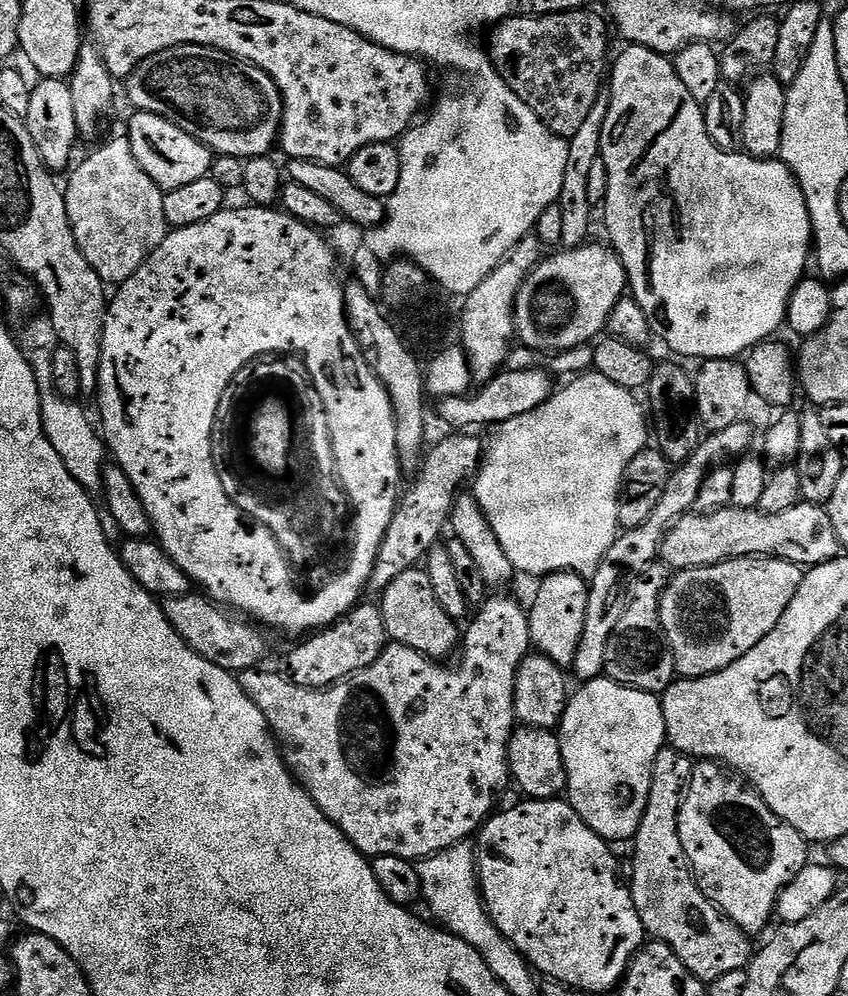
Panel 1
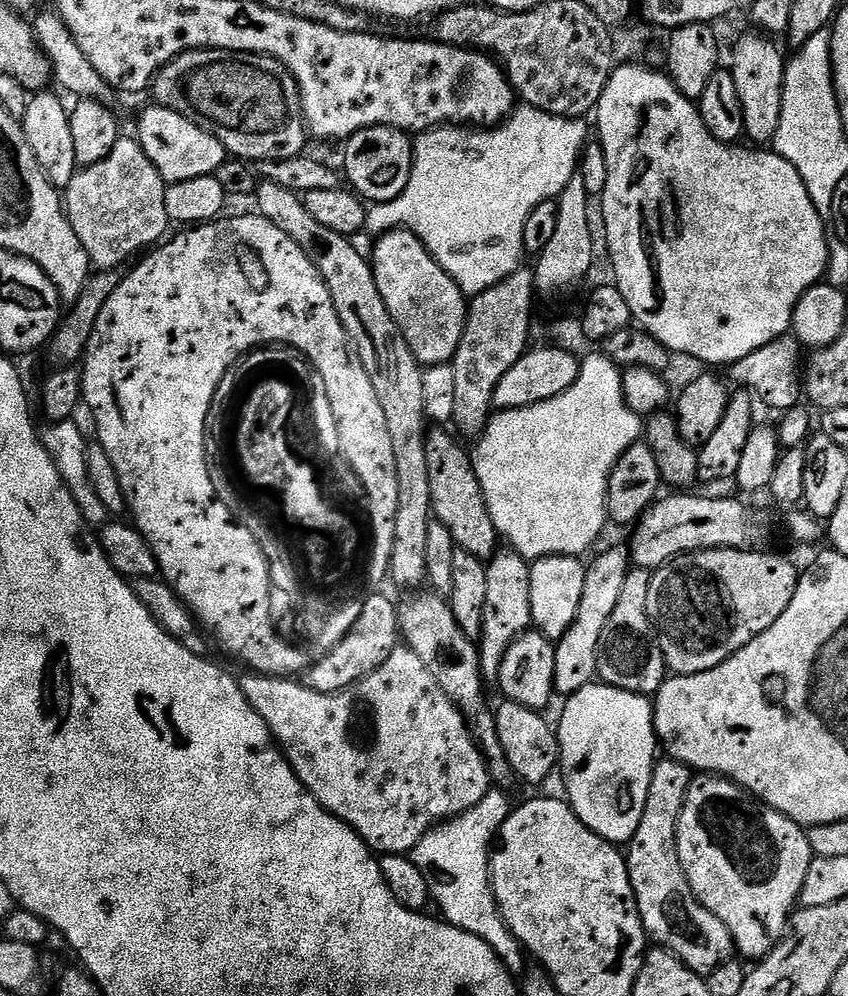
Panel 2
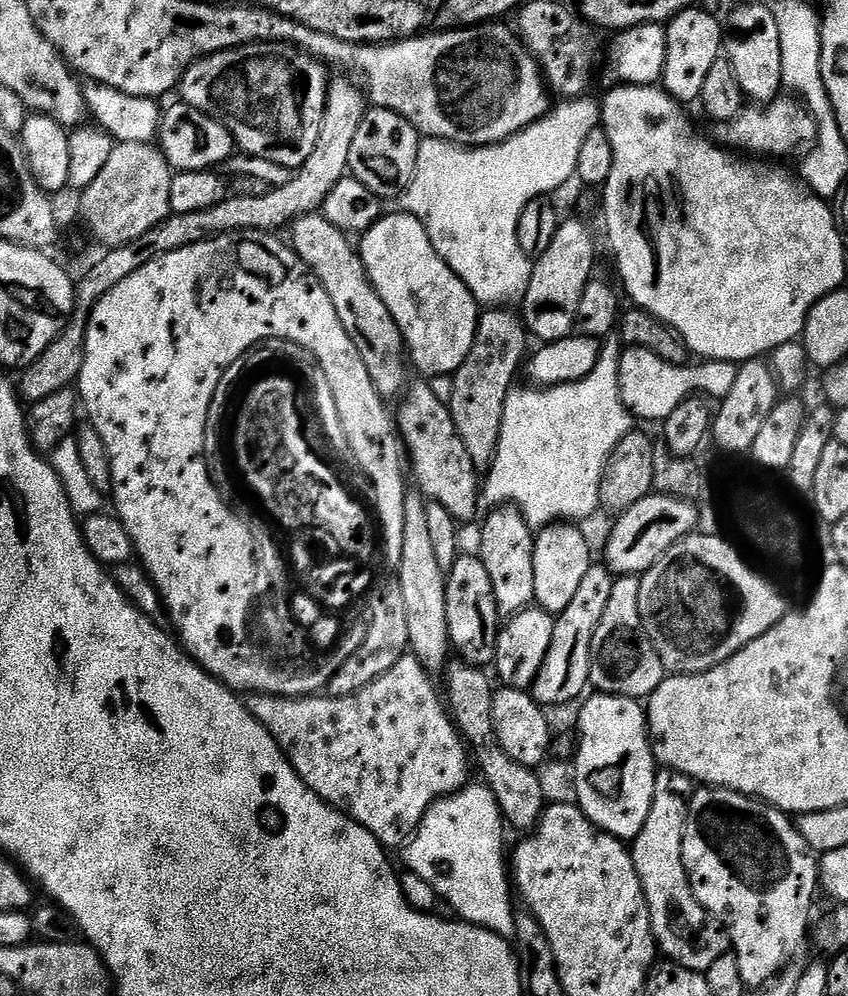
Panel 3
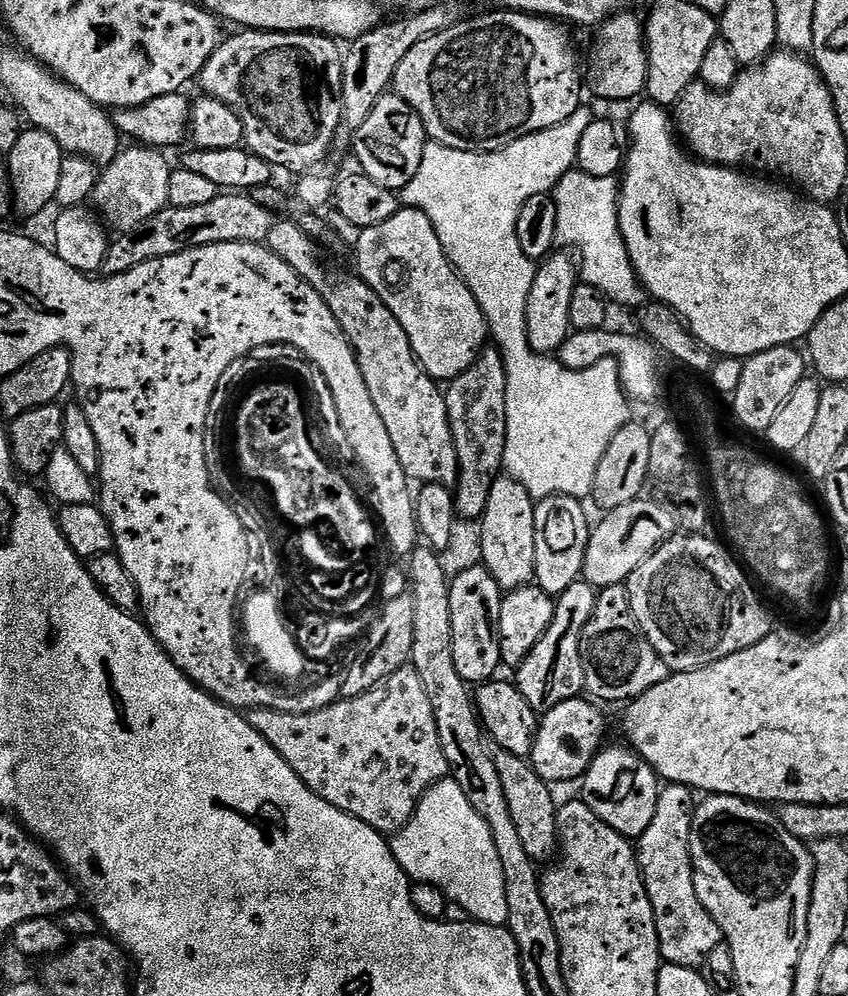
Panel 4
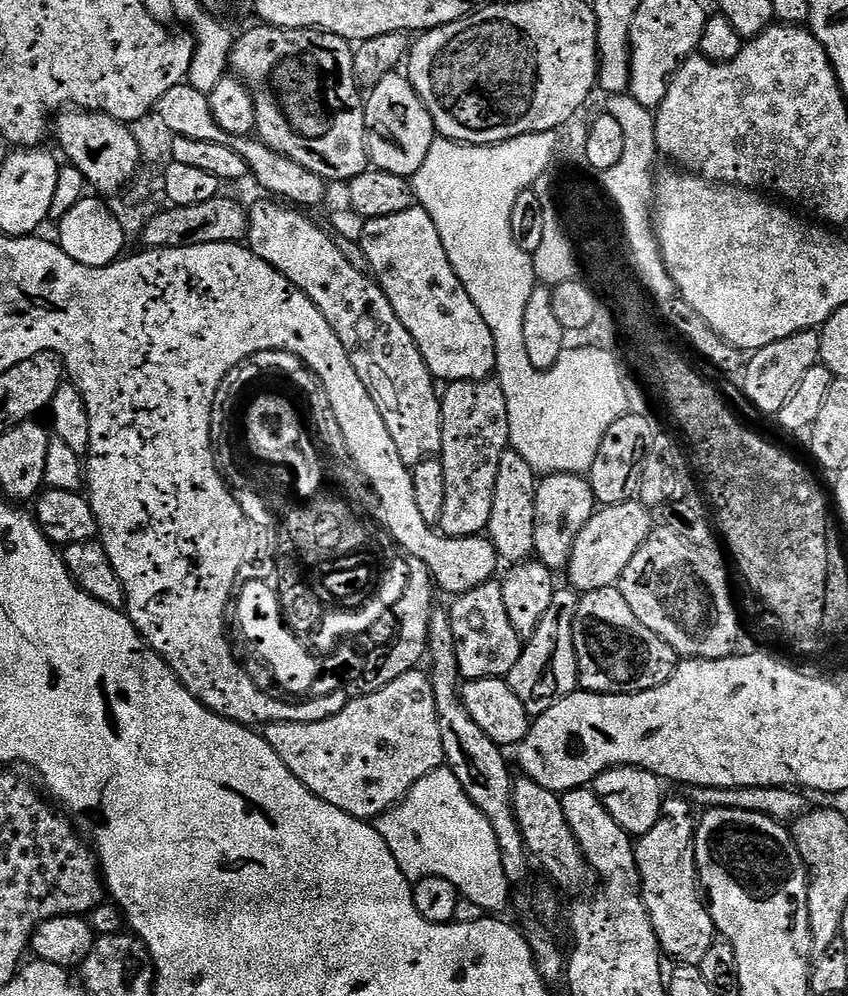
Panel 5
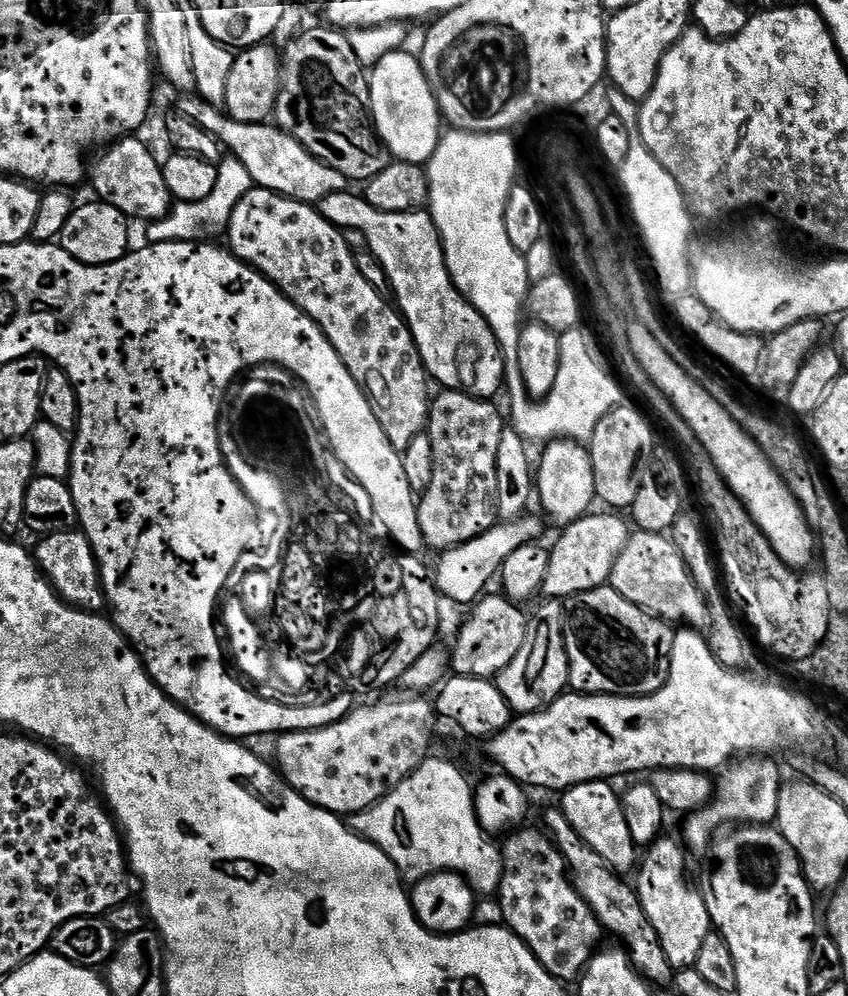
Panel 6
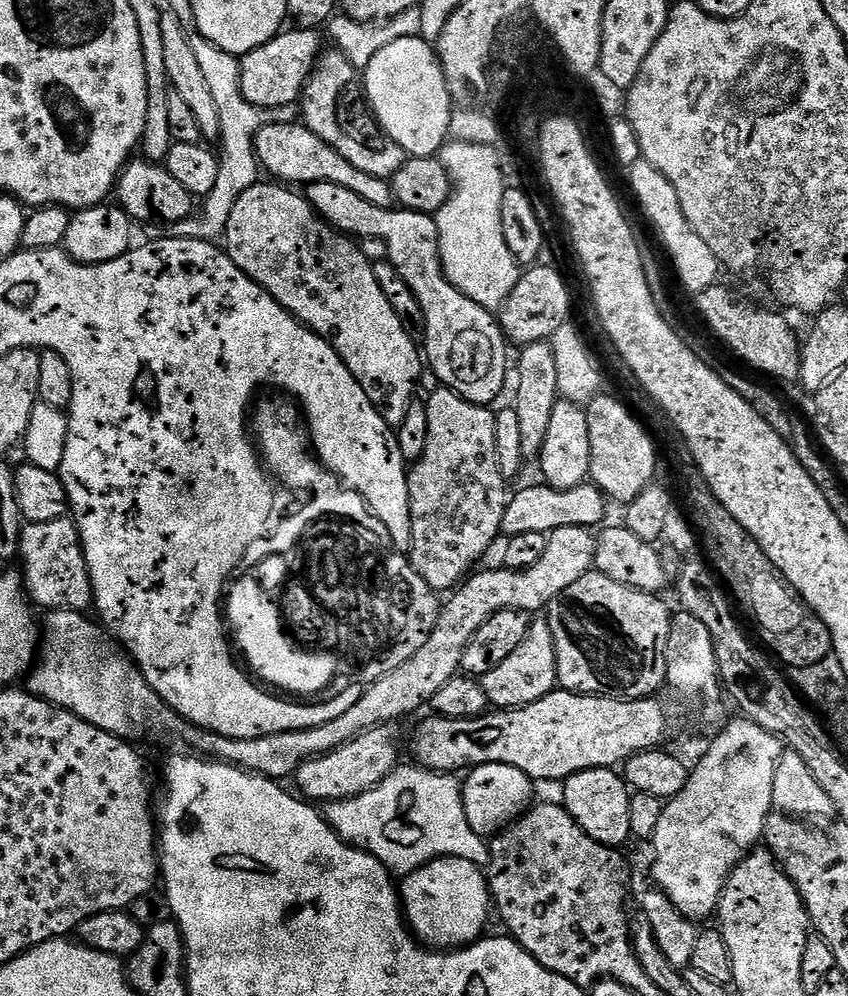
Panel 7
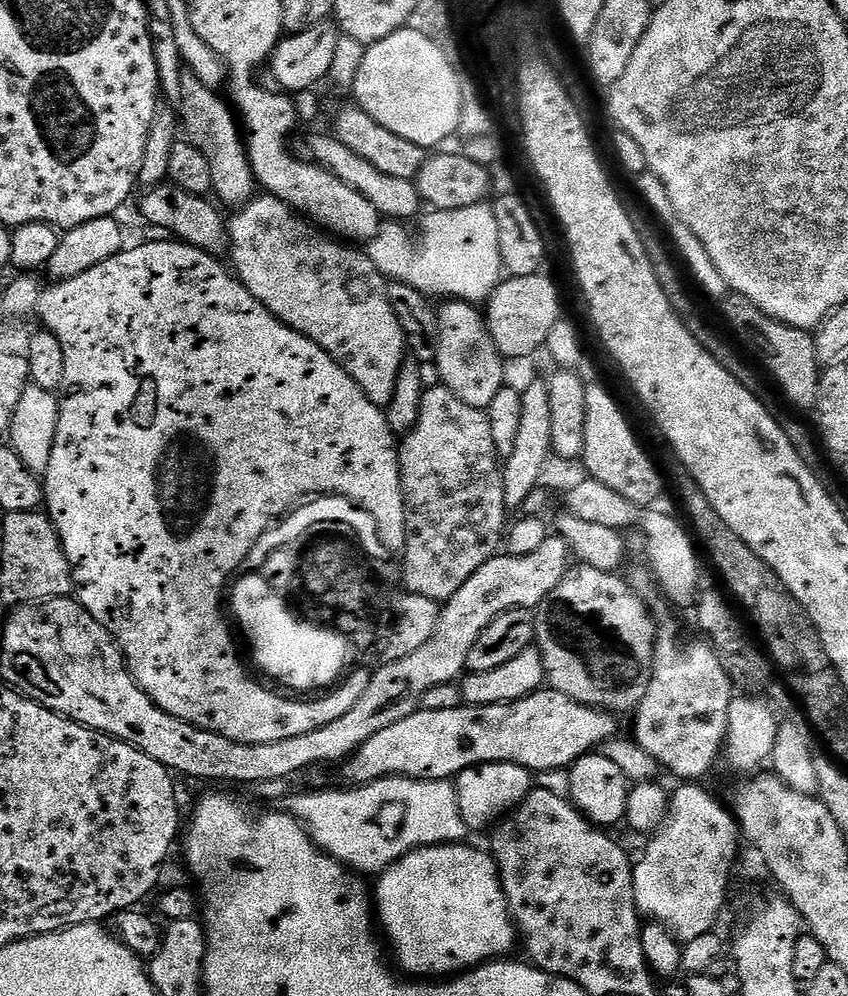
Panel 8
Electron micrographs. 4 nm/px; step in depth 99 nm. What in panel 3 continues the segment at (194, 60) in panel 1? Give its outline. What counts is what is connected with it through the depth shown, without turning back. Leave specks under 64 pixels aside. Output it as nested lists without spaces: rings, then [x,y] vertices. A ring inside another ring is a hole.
[[[287,42],[275,44],[241,44],[225,52],[213,52],[194,61],[180,79],[179,99],[202,110],[210,118],[222,122],[230,130],[235,147],[243,155],[267,158],[278,166],[298,170],[314,154],[318,146],[318,130],[322,130],[322,114],[328,101],[329,69],[303,48]]]

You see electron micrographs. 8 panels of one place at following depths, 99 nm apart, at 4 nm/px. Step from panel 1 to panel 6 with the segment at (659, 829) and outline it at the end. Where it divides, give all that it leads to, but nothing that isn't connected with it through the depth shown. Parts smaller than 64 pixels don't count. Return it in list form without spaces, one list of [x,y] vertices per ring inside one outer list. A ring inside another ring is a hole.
[[[664,834],[647,845],[645,852],[648,853],[645,856],[643,853],[639,861],[640,877],[634,880],[634,887],[640,895],[642,910],[646,910],[646,918],[650,918],[650,926],[658,930],[658,942],[662,942],[662,950],[666,950],[670,966],[679,970],[695,965],[706,934],[710,934],[714,929],[708,913],[707,899],[702,895],[701,889],[699,892],[692,888],[688,881],[688,872],[684,869],[688,864],[689,853],[677,837],[676,840]]]

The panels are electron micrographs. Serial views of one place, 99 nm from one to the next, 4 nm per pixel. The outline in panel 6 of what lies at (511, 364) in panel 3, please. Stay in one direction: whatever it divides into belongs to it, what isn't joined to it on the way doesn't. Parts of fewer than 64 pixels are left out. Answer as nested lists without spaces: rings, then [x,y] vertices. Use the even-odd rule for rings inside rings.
[[[446,390],[440,398],[431,401],[426,431],[430,442],[434,442],[434,478],[430,478],[430,486],[419,497],[416,505],[418,510],[418,526],[422,530],[425,545],[429,549],[437,548],[440,552],[446,551],[447,548],[452,548],[452,550],[459,549],[461,544],[468,544],[474,538],[486,534],[486,530],[490,530],[498,523],[498,445],[502,442],[506,420],[505,417],[504,420],[500,417],[499,410],[492,403],[491,399],[470,396],[468,393],[459,390]]]

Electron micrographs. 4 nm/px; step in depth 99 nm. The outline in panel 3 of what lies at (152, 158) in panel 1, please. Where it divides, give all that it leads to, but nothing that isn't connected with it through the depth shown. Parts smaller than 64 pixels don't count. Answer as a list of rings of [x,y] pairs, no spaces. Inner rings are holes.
[[[183,102],[175,103],[163,109],[158,137],[158,147],[167,158],[169,166],[176,172],[207,172],[227,165],[228,159],[234,155],[234,141],[227,126],[202,114],[202,110],[194,110],[194,106]]]

